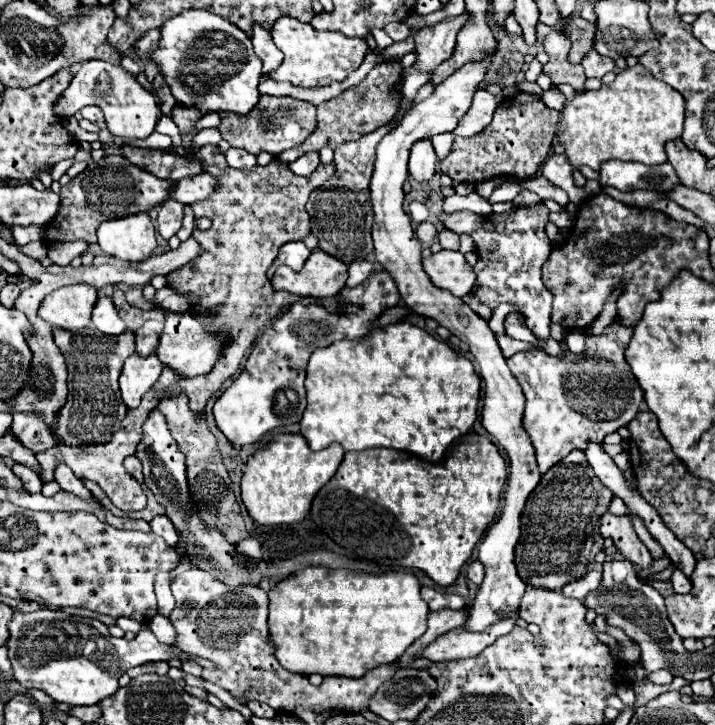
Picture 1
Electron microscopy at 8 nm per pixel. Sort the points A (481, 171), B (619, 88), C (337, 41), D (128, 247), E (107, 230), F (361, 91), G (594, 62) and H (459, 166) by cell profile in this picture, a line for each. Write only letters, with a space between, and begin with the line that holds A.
A H
B
C
D E
F
G

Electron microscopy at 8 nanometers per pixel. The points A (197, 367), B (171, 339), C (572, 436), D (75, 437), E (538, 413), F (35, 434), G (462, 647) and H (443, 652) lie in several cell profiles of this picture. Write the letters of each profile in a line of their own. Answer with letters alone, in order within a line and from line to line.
A B
C E
D
F
G H

